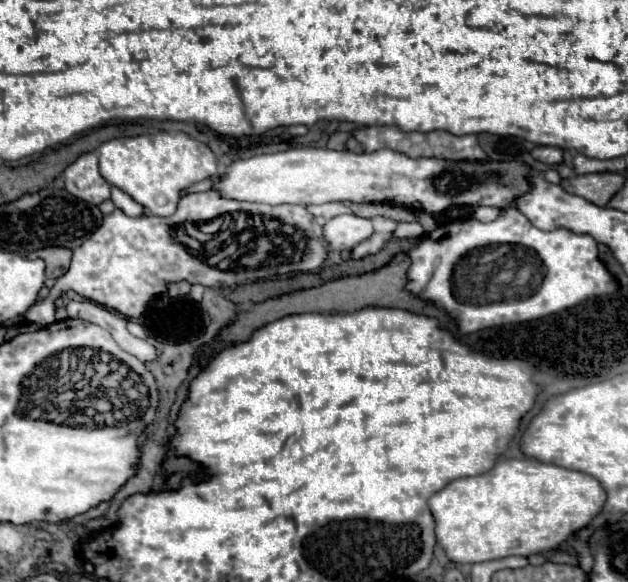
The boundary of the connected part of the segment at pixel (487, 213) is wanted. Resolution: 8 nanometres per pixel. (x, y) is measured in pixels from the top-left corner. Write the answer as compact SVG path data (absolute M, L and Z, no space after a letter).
M477 207L474 212L471 214L472 218L475 218L479 221L488 222L495 220L501 213L500 208L493 208L493 207Z

